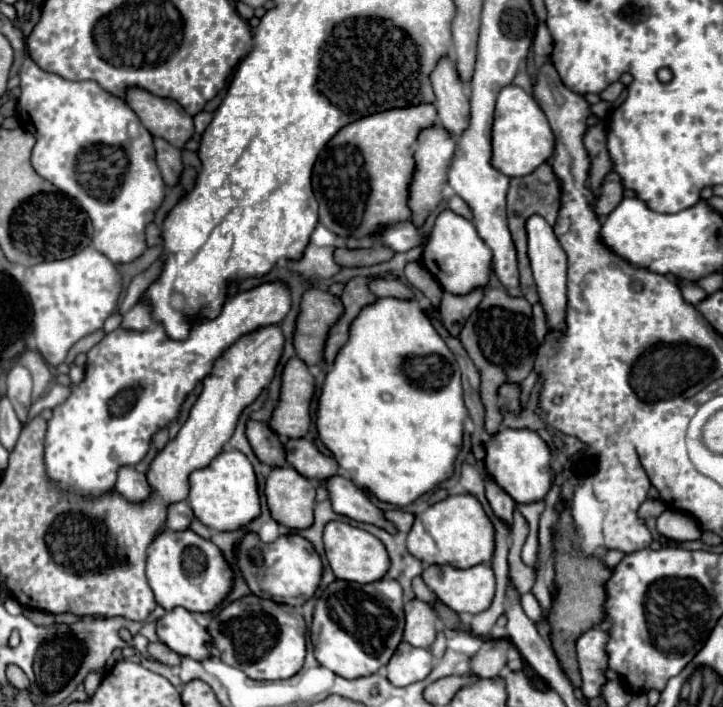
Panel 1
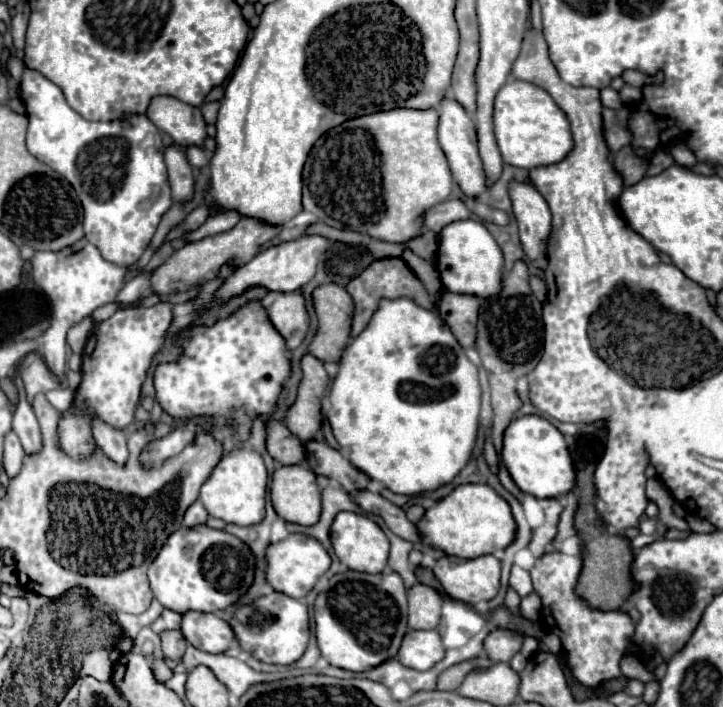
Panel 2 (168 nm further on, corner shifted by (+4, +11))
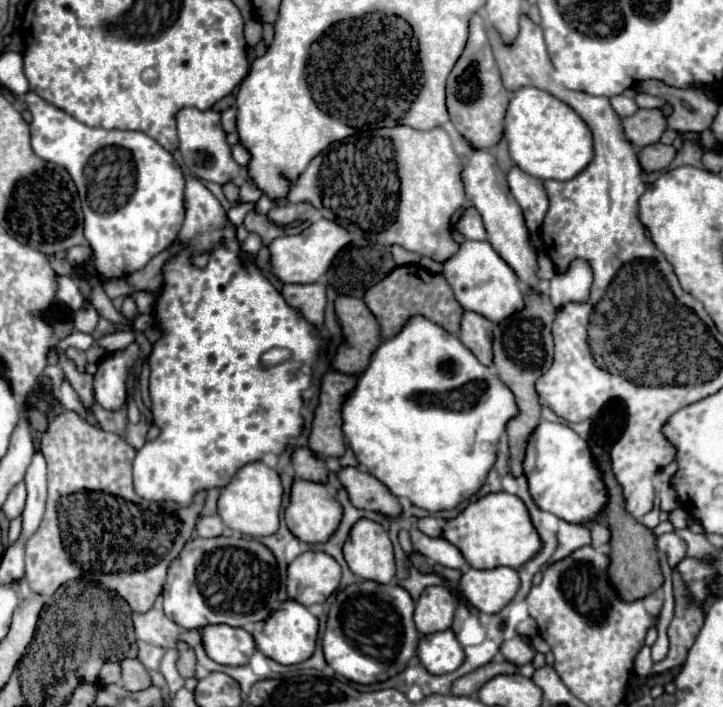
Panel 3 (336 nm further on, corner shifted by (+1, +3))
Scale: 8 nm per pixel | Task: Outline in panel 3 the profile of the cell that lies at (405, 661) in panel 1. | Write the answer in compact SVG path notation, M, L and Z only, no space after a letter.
M450 628L420 638L418 660L430 674L454 672L464 662L464 658L464 648Z

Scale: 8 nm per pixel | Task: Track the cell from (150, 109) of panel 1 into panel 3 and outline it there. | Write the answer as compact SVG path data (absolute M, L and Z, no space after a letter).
M182 108L176 114L178 122L178 138L180 138L180 152L182 160L188 166L190 172L194 172L194 178L198 180L210 180L218 184L226 184L232 180L238 180L242 176L242 168L232 158L232 148L226 142L226 132L220 126L220 112L216 110L198 110L198 108Z

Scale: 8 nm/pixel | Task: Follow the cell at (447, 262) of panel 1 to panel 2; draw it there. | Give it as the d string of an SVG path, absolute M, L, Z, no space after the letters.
M457 220L447 224L439 234L439 250L437 250L437 270L443 282L443 288L449 292L469 292L479 298L493 296L497 288L501 288L501 272L503 272L503 254L489 234L489 230L473 220Z

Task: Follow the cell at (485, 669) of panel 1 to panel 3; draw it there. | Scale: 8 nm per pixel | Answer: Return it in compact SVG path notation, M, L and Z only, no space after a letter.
M514 636L512 640L506 640L506 642L502 644L500 654L502 654L506 660L510 660L510 662L522 666L522 664L530 664L530 662L534 660L536 650L528 644L526 638Z

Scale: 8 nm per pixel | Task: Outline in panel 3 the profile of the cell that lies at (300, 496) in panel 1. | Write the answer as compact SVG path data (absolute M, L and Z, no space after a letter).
M294 480L290 506L286 510L286 524L288 524L288 530L298 540L308 542L308 544L324 544L336 532L340 520L342 520L342 504L334 496L328 494L324 484Z

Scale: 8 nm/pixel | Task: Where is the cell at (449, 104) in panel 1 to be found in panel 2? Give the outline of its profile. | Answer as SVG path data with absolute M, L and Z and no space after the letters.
M445 96L441 100L441 104L437 106L437 112L439 112L439 144L449 160L455 182L459 184L463 194L469 200L473 200L487 190L485 188L485 174L481 168L481 158L477 156L477 136L475 136L473 120L471 120L469 112L451 96Z

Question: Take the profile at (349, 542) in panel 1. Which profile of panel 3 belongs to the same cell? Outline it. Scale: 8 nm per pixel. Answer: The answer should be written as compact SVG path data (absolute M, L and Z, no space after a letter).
M368 518L354 524L344 544L344 558L350 570L364 580L388 584L396 574L394 550L388 532Z

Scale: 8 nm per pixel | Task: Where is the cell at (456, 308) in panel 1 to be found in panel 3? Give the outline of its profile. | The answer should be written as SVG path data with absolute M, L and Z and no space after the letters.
M464 312L458 338L484 366L492 366L492 330L494 324L482 314Z

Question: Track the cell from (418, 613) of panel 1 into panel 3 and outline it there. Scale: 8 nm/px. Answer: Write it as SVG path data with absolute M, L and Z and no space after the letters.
M428 586L416 602L414 622L420 634L434 634L452 626L454 598L446 586Z

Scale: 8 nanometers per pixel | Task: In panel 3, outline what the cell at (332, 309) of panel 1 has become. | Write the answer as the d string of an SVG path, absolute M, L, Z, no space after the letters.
M340 296L336 300L336 316L342 322L342 330L344 330L344 338L346 342L340 346L336 358L334 358L334 368L342 374L350 374L350 376L360 376L368 364L370 364L370 356L374 354L374 350L380 346L382 338L380 338L380 324L376 320L376 316L370 312L370 308L364 304L364 300L354 298L354 296Z

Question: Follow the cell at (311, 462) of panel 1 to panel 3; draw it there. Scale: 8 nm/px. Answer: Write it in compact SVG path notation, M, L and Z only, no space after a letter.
M342 468L338 472L338 478L342 486L348 490L350 500L356 508L382 512L392 518L398 518L402 514L398 498L372 474L360 472L358 468Z

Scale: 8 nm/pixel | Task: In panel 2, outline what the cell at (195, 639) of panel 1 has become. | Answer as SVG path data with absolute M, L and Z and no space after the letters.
M187 610L181 614L181 632L189 644L201 652L221 654L233 640L233 630L215 614Z

